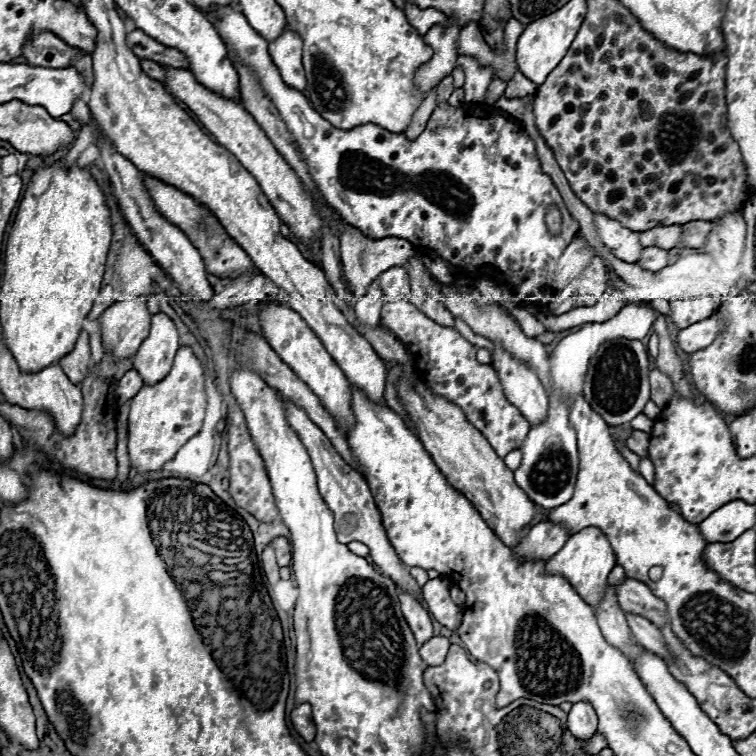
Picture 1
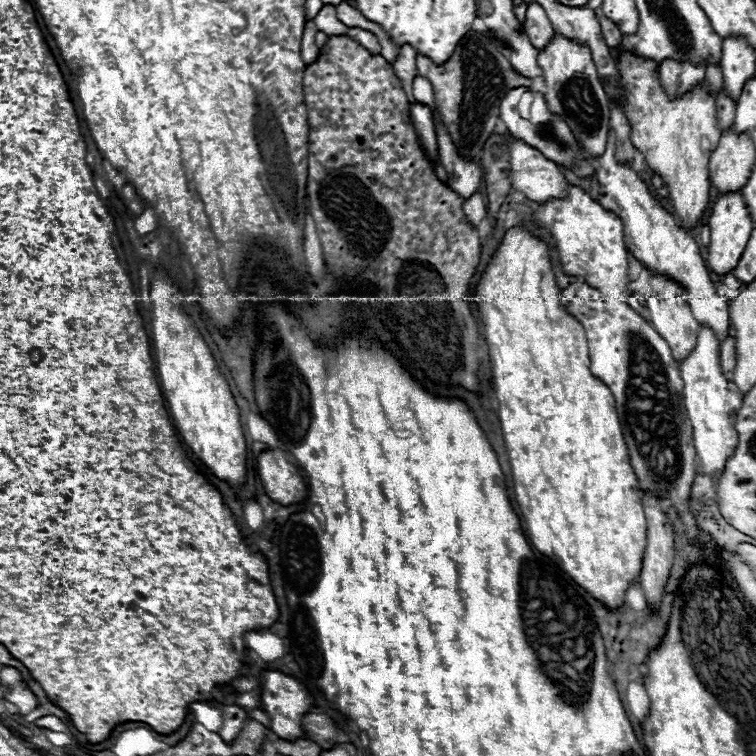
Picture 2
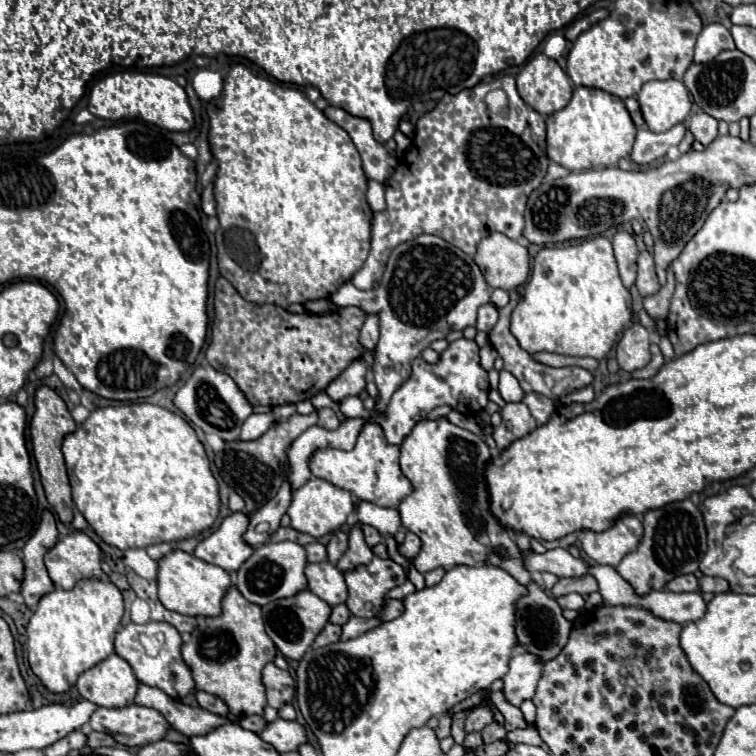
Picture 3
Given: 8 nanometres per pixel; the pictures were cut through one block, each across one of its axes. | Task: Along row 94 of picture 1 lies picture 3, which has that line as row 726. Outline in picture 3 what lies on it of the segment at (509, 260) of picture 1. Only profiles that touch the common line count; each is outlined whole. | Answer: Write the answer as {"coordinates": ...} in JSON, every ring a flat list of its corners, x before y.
{"coordinates":[[278,718,278,720,270,722,264,728,264,732,260,732,260,738,264,742,272,744,280,754,294,752,302,744,308,742,306,728,300,722,296,722,296,720,284,720,284,718]]}

